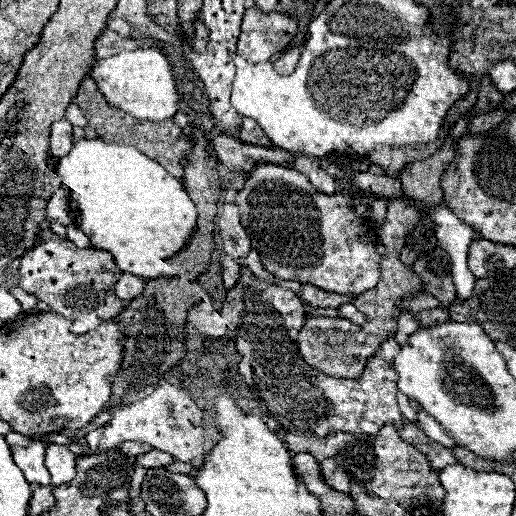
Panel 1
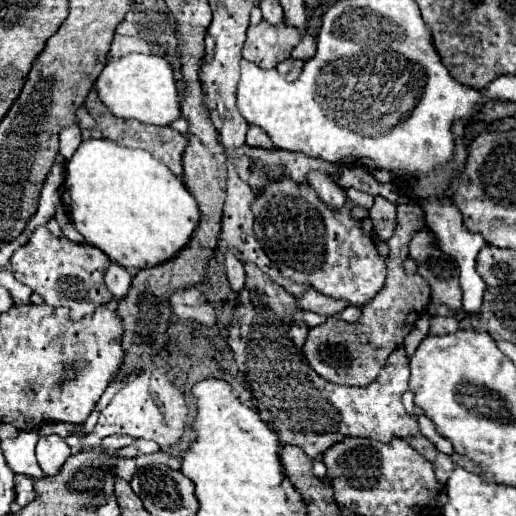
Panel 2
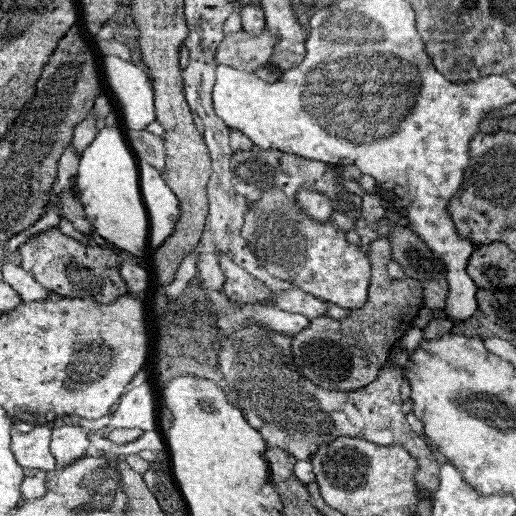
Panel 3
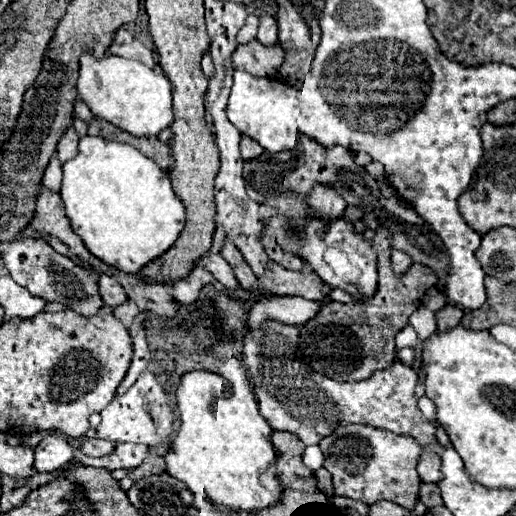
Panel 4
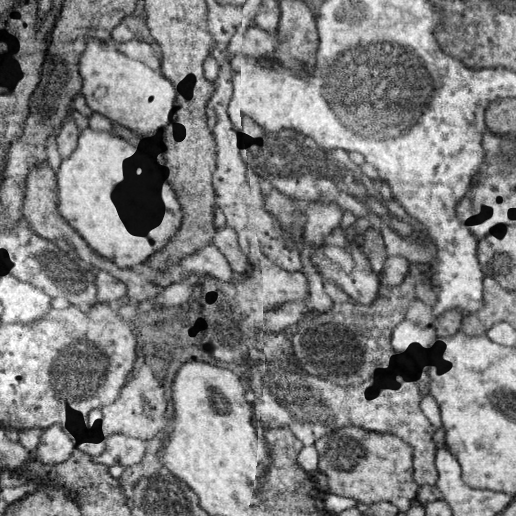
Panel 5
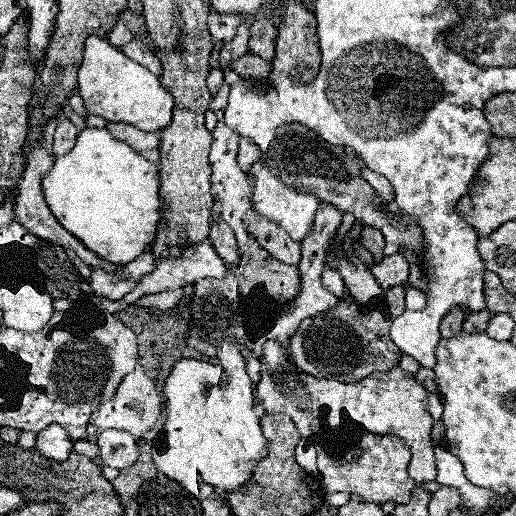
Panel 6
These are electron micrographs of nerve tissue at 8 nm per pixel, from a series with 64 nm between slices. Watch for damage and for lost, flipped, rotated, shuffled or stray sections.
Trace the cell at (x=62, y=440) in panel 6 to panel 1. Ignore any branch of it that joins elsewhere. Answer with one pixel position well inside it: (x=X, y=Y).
(x=60, y=460)

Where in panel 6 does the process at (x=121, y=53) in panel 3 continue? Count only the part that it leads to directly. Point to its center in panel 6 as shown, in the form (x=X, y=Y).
(x=144, y=56)

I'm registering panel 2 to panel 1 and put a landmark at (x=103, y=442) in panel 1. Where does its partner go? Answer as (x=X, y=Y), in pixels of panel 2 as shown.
(x=95, y=435)

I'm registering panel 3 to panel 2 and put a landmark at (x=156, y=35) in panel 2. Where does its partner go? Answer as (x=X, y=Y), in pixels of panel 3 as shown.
(x=132, y=42)

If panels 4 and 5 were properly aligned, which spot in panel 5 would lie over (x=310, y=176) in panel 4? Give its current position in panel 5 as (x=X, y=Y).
(x=308, y=177)

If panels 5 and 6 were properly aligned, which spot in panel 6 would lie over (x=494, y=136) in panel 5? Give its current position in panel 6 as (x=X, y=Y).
(x=496, y=132)

